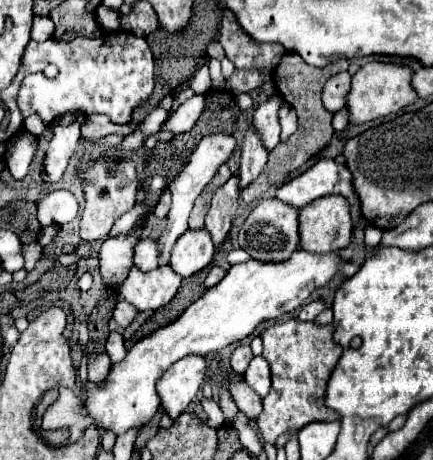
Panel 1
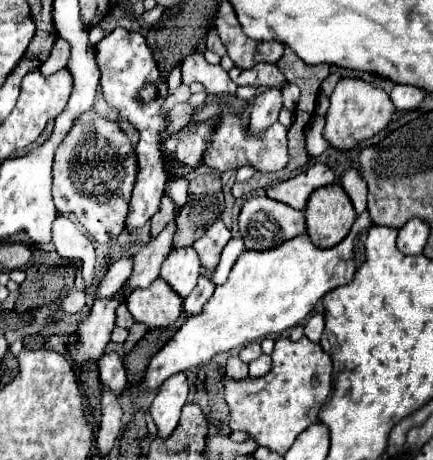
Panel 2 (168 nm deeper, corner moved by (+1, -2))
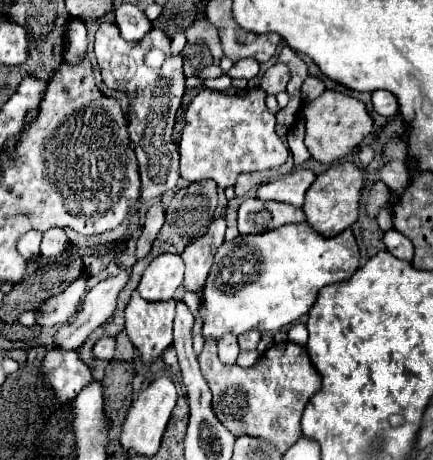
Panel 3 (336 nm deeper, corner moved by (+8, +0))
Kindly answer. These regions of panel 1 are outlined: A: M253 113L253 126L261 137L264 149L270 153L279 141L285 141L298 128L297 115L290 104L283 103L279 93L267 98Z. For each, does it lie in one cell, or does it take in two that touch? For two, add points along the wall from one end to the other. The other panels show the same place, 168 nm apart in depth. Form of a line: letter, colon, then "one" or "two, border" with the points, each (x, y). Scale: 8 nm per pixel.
A: two, border (283, 103), (279, 107), (277, 114), (280, 140)

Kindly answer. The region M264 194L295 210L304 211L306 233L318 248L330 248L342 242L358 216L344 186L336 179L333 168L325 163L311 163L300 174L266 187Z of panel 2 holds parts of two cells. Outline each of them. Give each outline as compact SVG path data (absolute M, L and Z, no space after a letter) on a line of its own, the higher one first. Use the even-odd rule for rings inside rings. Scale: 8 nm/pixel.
M311 163L300 174L266 187L264 194L295 210L304 211L308 198L313 192L318 191L318 188L333 184L336 180L333 168L325 163Z
M338 180L313 192L304 214L306 233L318 248L330 248L342 242L358 216Z

